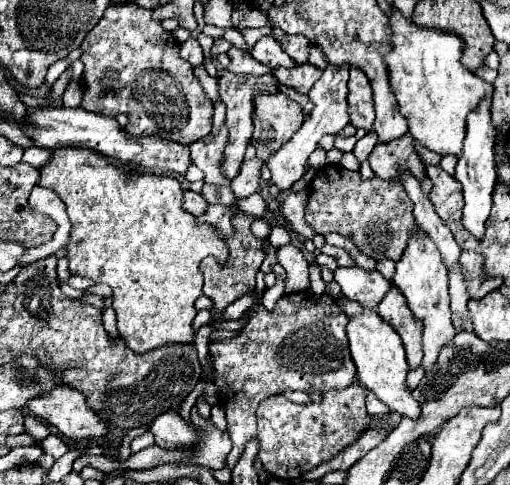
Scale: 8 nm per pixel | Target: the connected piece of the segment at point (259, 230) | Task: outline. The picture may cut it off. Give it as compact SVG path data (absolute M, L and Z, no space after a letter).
M255 219L251 225L252 233L261 239L267 238L271 230L272 226L263 219Z

